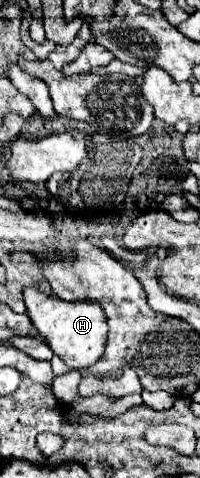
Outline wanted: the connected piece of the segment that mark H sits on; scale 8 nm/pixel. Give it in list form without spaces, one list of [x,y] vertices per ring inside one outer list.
[[[34,286],[24,288],[24,302],[26,302],[26,312],[36,326],[36,330],[46,338],[48,346],[58,354],[70,368],[88,368],[98,362],[98,358],[104,352],[106,344],[106,316],[94,300],[74,300],[66,302],[60,300],[58,296],[48,296],[40,292]]]

